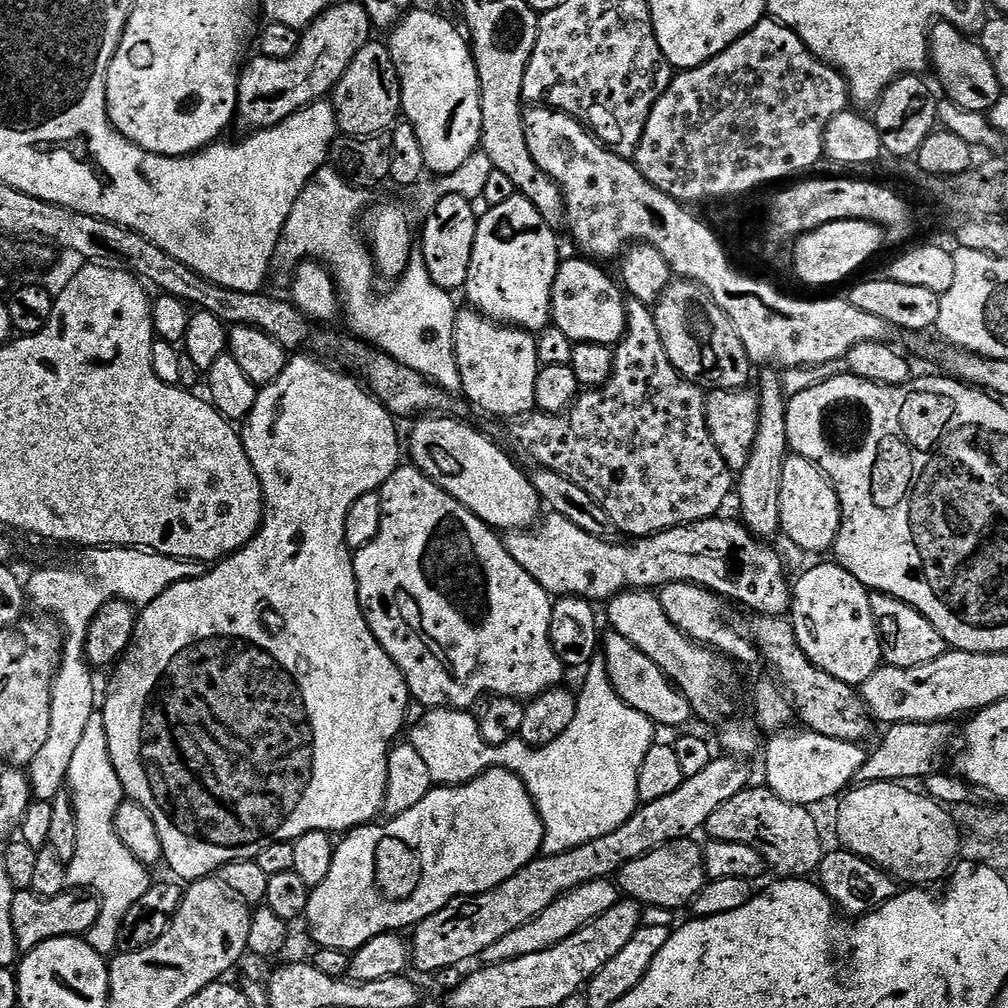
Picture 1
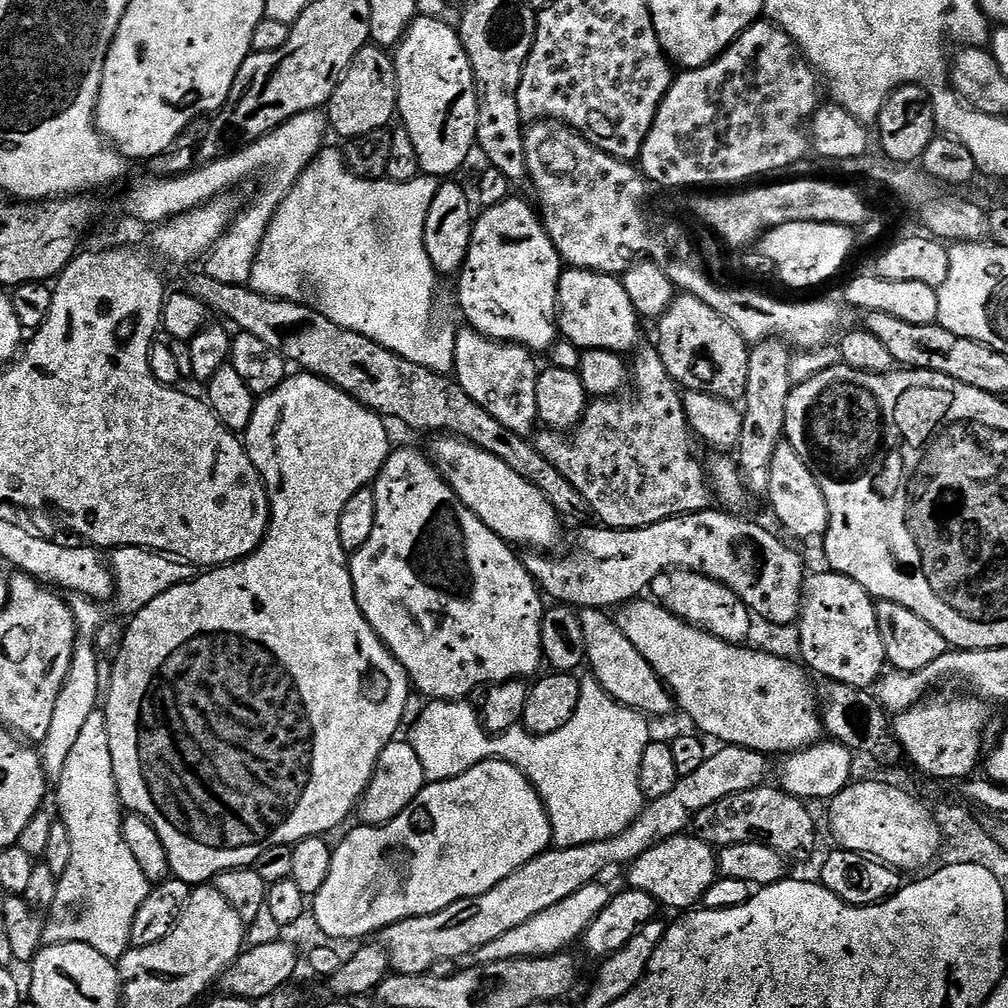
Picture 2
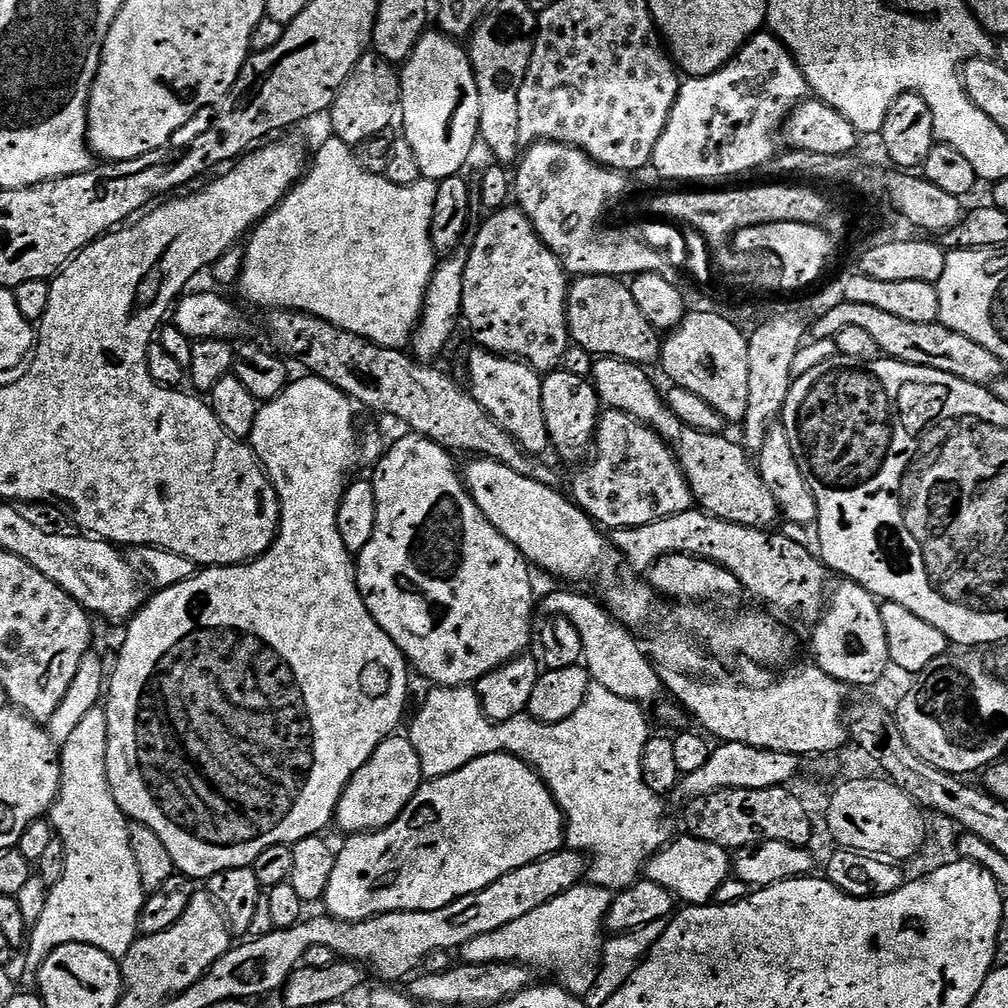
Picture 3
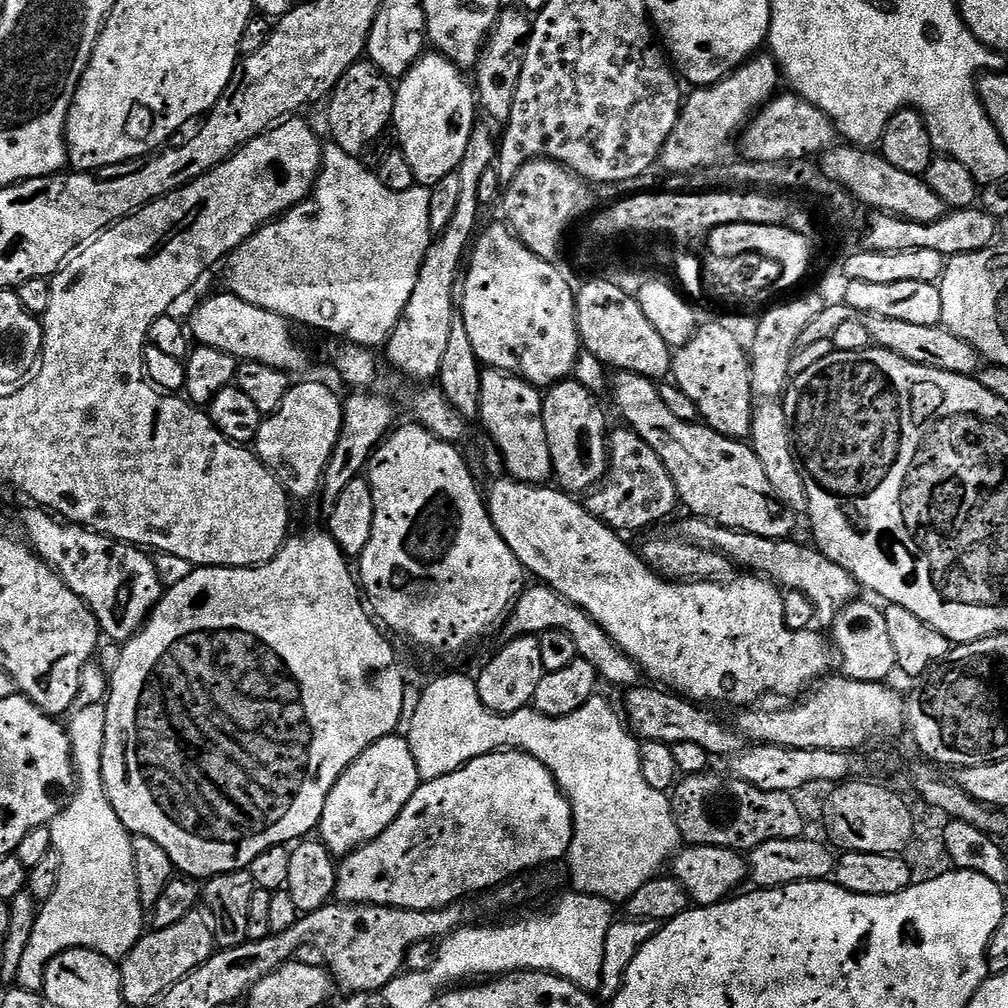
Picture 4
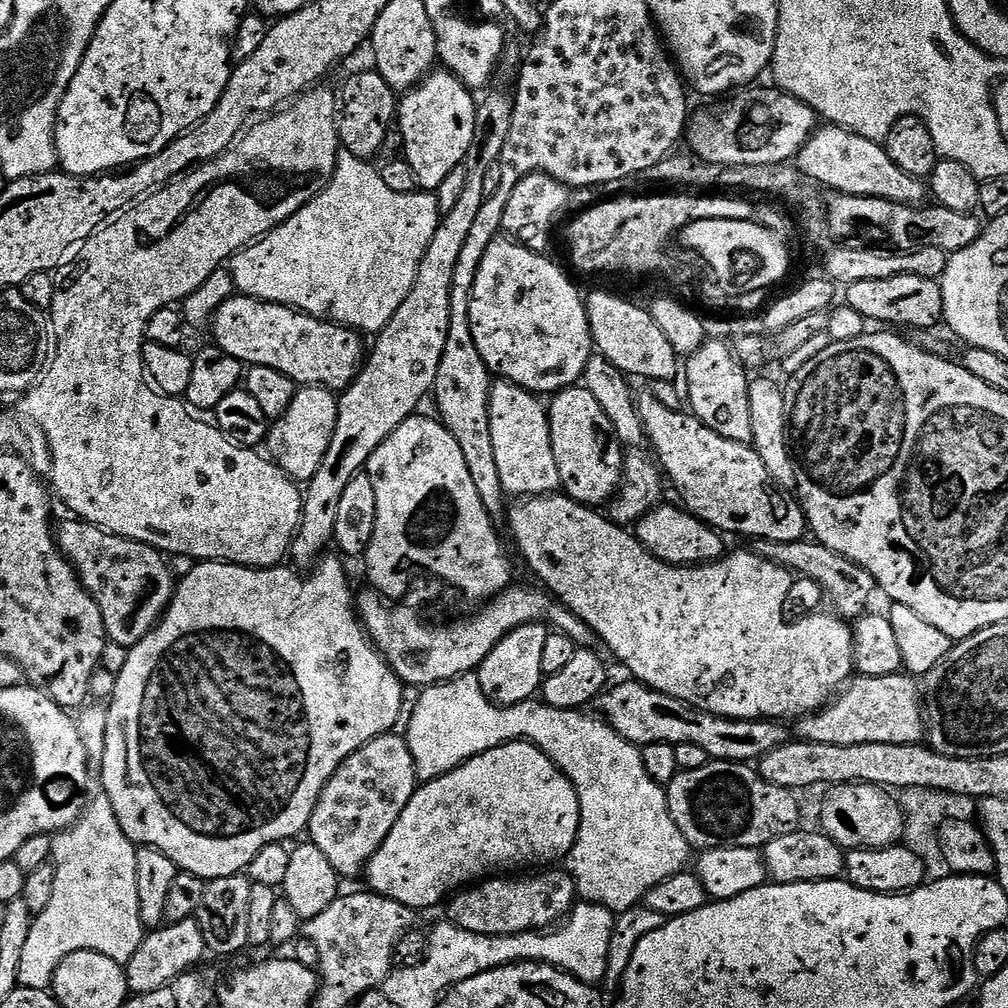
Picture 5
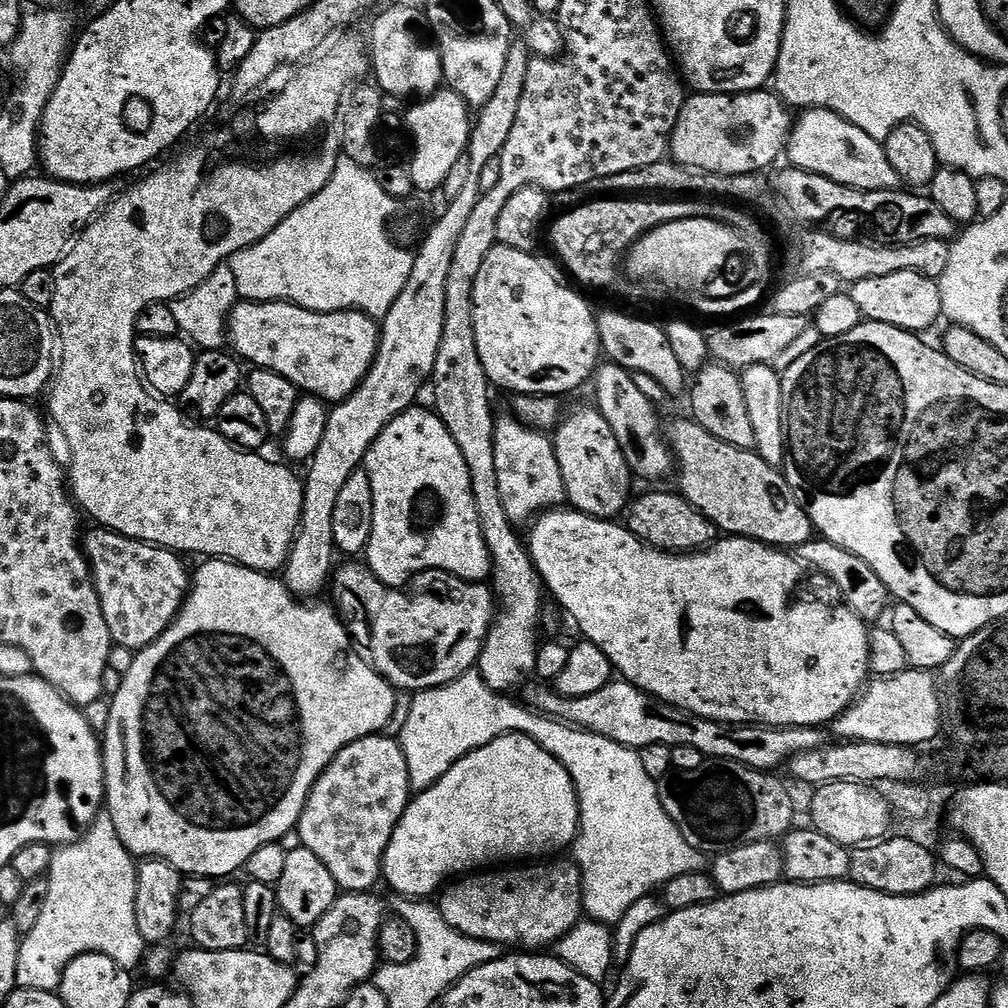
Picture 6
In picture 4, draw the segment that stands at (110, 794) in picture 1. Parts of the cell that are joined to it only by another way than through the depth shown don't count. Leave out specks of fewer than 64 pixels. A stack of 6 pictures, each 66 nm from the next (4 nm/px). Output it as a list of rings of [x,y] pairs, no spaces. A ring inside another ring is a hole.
[[[95,704],[76,708],[70,719],[66,731],[72,741],[72,767],[76,770],[78,787],[50,825],[52,847],[62,858],[62,870],[54,894],[39,905],[34,934],[30,934],[22,962],[18,962],[15,983],[28,992],[43,993],[46,966],[58,954],[71,948],[89,948],[120,962],[146,932],[146,909],[140,905],[134,874],[133,835],[122,826],[118,814],[114,814],[100,777],[106,707]]]

